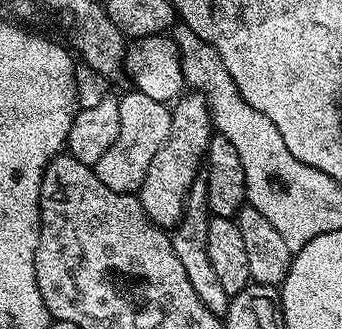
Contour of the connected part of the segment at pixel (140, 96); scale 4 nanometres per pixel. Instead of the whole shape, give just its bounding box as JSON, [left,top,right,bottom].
[94,89,171,194]

